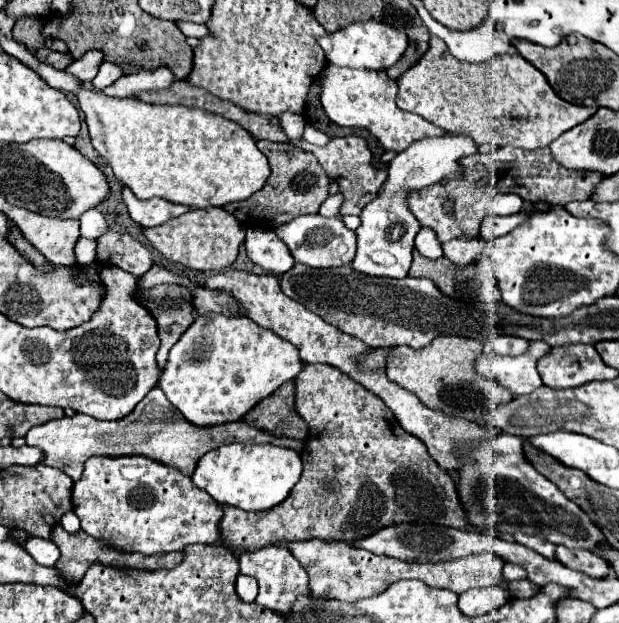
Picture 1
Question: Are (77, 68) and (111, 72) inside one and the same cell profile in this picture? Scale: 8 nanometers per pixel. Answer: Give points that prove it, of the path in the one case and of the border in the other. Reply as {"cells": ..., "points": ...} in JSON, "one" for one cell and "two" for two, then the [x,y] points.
{"cells":"two","points":[[90,86],[91,82],[97,77],[100,65],[102,65],[103,62],[105,62]]}

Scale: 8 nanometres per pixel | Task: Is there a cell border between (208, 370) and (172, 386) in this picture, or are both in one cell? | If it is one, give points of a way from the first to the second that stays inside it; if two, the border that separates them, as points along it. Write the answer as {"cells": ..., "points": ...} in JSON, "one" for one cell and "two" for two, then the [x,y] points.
{"cells":"one","points":[[188,383]]}

